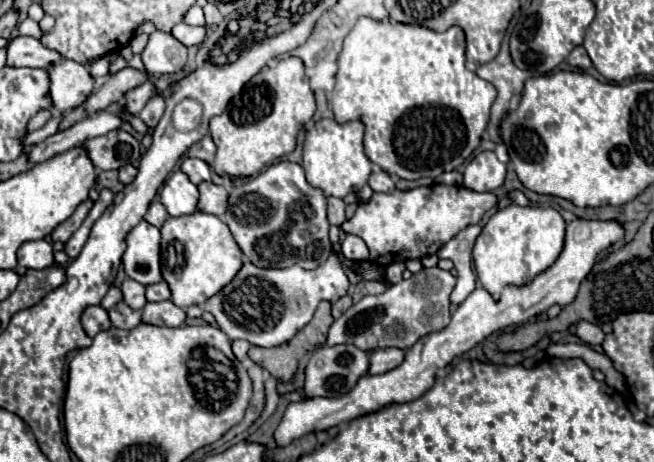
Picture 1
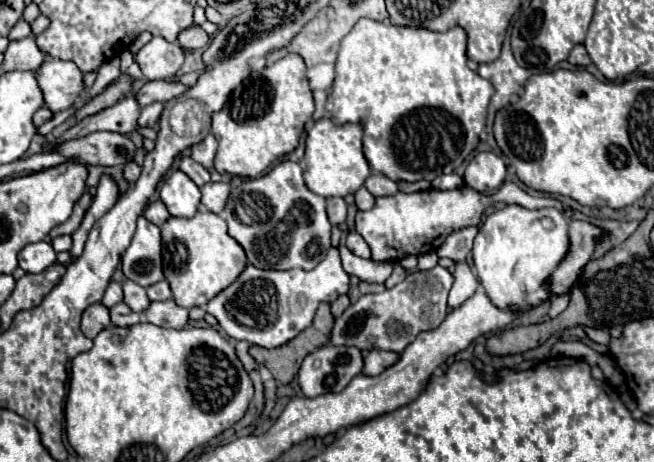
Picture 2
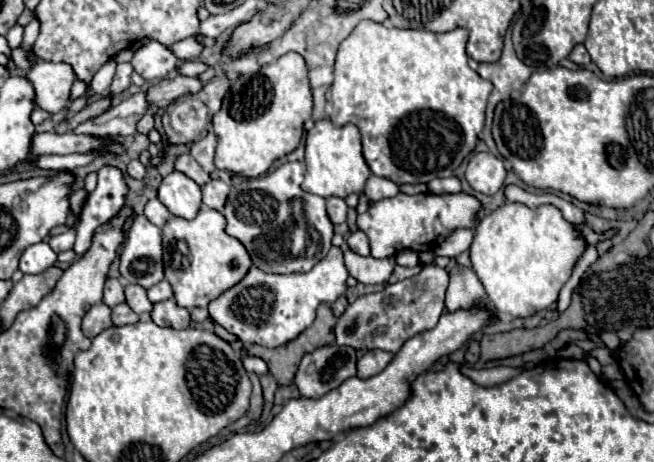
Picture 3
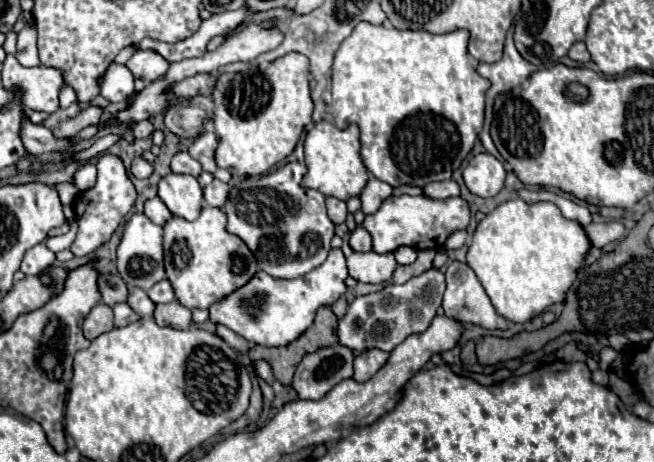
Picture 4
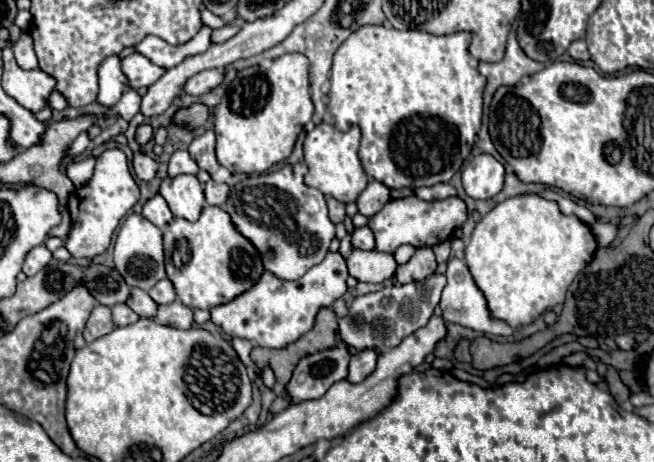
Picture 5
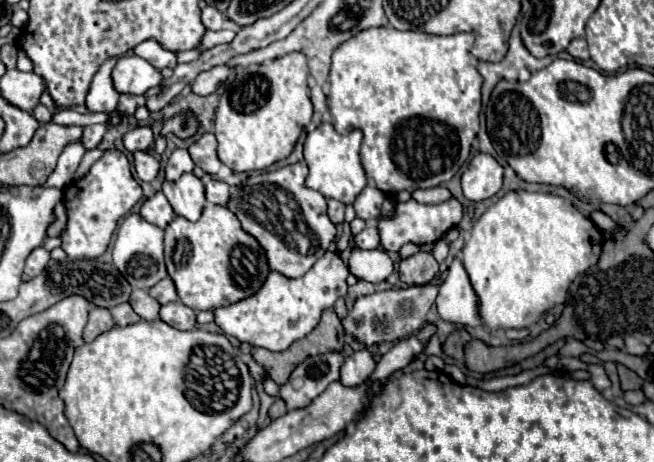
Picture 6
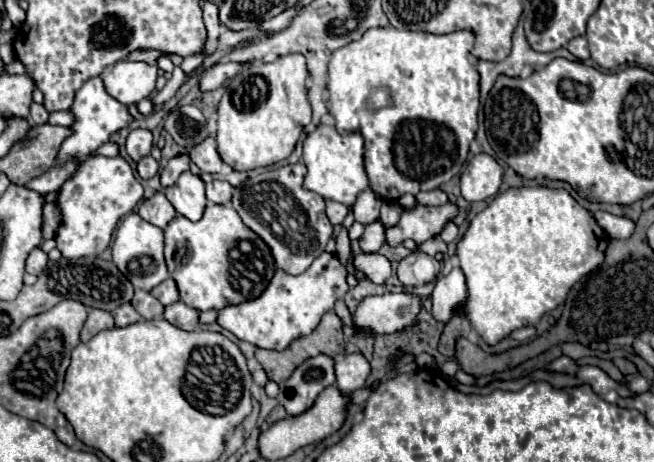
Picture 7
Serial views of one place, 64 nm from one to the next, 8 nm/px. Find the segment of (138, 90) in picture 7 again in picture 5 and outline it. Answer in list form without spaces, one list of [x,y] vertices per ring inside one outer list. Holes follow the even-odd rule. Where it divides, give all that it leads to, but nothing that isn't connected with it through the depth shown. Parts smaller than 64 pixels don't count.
[[[130,54],[128,58],[122,60],[122,70],[128,78],[130,88],[140,88],[140,86],[150,86],[152,82],[156,82],[156,78],[160,78],[164,74],[166,68],[154,64],[150,58],[146,58],[144,54]]]

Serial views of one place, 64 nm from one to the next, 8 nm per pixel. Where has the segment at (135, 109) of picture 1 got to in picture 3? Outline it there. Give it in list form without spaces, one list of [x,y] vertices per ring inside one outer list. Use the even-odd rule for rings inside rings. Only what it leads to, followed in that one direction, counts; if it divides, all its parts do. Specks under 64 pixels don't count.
[[[186,76],[164,78],[164,80],[148,86],[146,100],[154,102],[158,106],[164,106],[186,94],[194,94],[196,90],[200,90],[200,86],[202,86],[202,82],[198,78],[186,78]]]

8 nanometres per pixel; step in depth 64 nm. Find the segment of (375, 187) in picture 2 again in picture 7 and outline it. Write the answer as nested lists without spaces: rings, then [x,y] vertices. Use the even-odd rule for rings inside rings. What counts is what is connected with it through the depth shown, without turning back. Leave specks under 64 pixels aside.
[[[364,190],[358,194],[356,198],[356,204],[352,206],[354,210],[354,218],[360,222],[360,224],[370,224],[370,222],[376,222],[378,216],[380,216],[380,206],[382,206],[382,198],[372,190]]]

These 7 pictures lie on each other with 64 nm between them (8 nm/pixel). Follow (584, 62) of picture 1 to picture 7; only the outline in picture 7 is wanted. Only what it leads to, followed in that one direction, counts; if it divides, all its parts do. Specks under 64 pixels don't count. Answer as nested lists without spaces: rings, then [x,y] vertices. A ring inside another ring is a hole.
[[[578,36],[574,40],[568,42],[566,46],[578,60],[588,60],[590,58],[590,52],[588,52],[588,44],[586,44],[586,38],[584,36]]]

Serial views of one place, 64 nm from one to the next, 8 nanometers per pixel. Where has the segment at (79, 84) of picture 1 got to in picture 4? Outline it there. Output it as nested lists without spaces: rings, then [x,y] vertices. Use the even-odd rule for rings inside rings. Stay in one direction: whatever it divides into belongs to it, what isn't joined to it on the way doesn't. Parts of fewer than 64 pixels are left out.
[[[14,54],[6,56],[2,66],[2,82],[6,90],[24,90],[24,106],[30,110],[44,110],[48,114],[60,108],[58,96],[66,86],[64,72],[52,66],[22,66]]]

